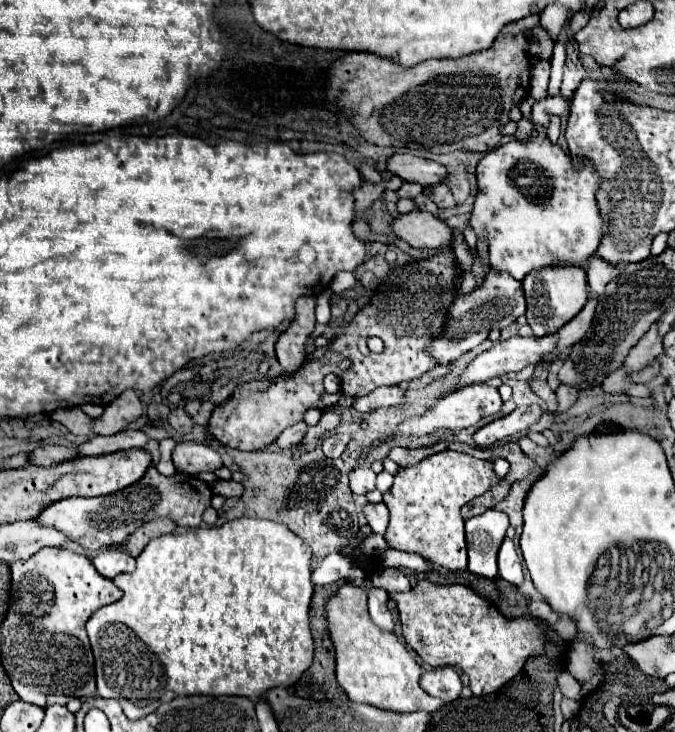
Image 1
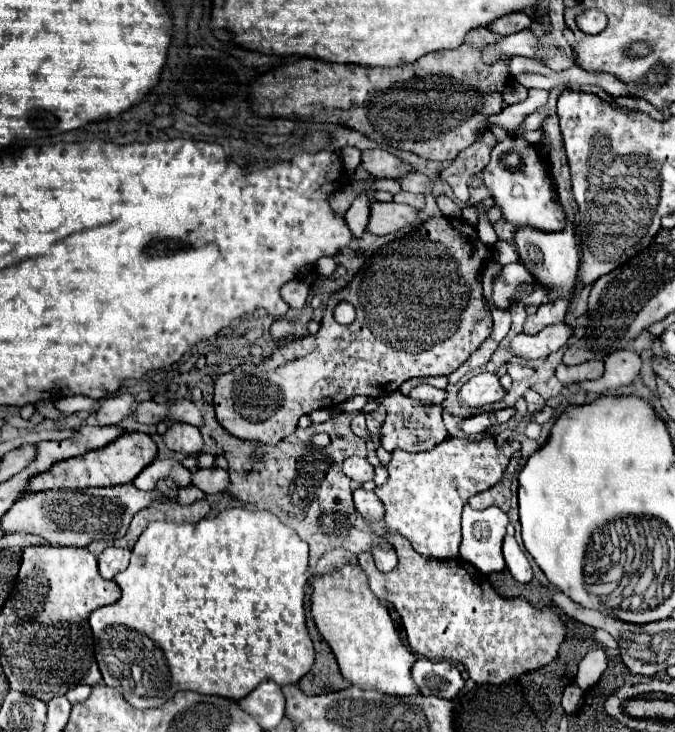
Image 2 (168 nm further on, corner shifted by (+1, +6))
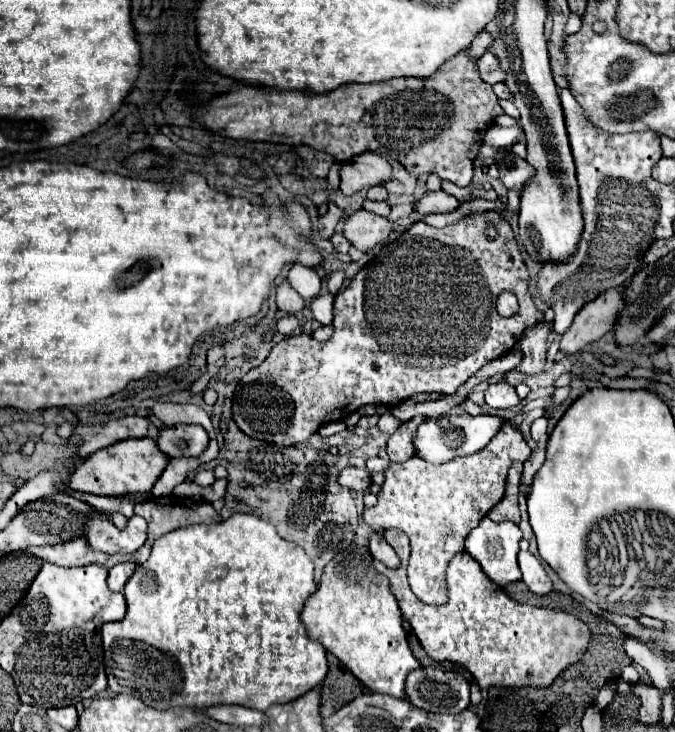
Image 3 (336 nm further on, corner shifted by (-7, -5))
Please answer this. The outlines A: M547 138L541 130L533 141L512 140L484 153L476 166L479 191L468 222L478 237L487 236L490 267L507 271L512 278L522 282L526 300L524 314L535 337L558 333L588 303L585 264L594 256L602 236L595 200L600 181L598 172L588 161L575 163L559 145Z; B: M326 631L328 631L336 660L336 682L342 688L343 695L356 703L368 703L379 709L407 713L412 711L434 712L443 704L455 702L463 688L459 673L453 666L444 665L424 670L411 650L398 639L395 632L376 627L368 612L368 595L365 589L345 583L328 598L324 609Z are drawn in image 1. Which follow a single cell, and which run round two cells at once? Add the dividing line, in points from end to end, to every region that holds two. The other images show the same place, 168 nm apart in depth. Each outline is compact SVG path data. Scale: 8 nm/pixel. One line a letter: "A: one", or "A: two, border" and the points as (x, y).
A: two, border (584, 266), (569, 262), (549, 264), (531, 270), (522, 281)
B: two, border (424, 670), (420, 675), (418, 684), (427, 693), (444, 703)

